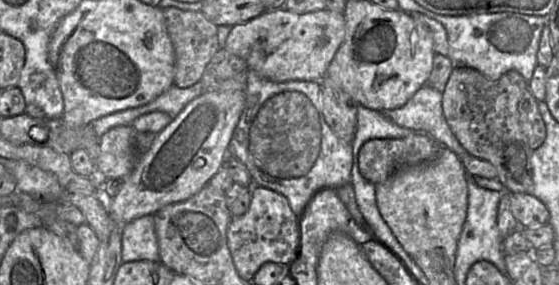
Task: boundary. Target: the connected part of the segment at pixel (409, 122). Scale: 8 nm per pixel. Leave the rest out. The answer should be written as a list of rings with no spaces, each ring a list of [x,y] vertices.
[[[427,84],[422,86],[402,107],[382,112],[401,127],[433,137],[454,152],[460,160],[468,155],[444,117],[442,93]]]

